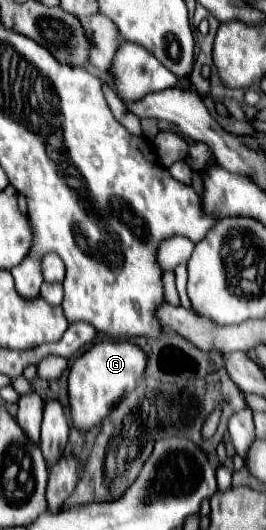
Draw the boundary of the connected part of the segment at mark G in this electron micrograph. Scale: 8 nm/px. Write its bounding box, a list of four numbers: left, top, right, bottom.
[69,339,147,431]

